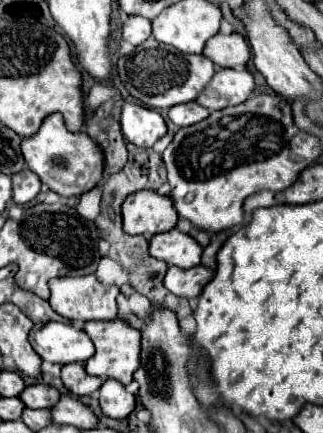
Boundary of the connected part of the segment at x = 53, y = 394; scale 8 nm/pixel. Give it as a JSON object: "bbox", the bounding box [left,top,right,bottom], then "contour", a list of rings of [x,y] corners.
{"bbox":[20,385,60,409],"contour":[[[32,385],[26,387],[20,395],[20,399],[26,403],[26,407],[30,409],[42,409],[42,407],[54,407],[54,403],[58,401],[60,391],[56,387],[50,385]]]}

